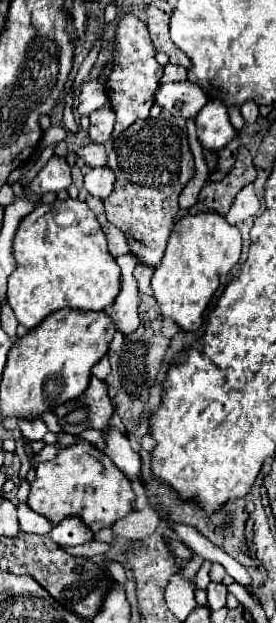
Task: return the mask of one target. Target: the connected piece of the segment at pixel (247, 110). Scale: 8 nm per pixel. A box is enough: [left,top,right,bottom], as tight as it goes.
[241,100,259,124]

